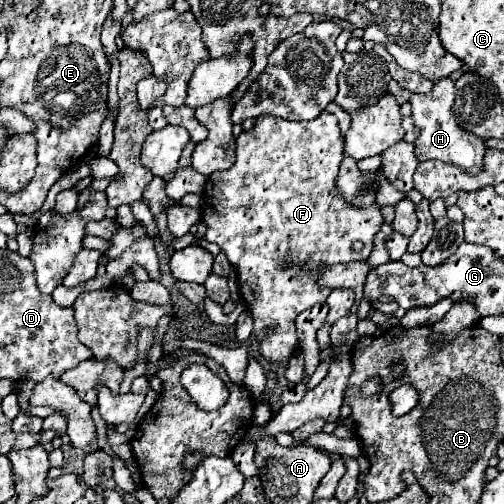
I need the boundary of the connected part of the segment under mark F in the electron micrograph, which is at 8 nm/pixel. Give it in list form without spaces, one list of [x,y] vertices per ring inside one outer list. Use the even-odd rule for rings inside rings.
[[[322,112],[310,122],[290,122],[276,116],[260,116],[256,118],[254,130],[242,132],[236,138],[236,164],[230,170],[210,174],[204,188],[204,200],[200,204],[202,222],[206,224],[204,238],[218,244],[236,270],[242,300],[254,318],[254,334],[260,356],[268,362],[282,364],[282,368],[286,368],[290,356],[300,350],[296,316],[316,302],[326,302],[328,294],[332,292],[330,288],[320,288],[314,276],[298,272],[298,264],[314,268],[314,264],[330,266],[366,260],[372,250],[372,240],[384,224],[378,204],[354,210],[354,206],[348,204],[336,190],[342,146],[344,138],[340,134],[338,120],[334,120],[334,116],[328,112]],[[356,240],[364,244],[360,252],[352,250]]]

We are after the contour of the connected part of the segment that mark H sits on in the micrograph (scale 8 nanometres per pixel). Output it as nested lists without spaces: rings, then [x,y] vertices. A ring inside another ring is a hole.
[[[440,78],[434,82],[434,92],[430,94],[412,94],[412,118],[414,124],[420,128],[420,136],[414,140],[414,154],[422,160],[444,160],[460,166],[466,172],[482,172],[484,168],[484,154],[486,146],[484,140],[478,140],[478,136],[464,132],[452,114],[456,88],[450,78]]]

